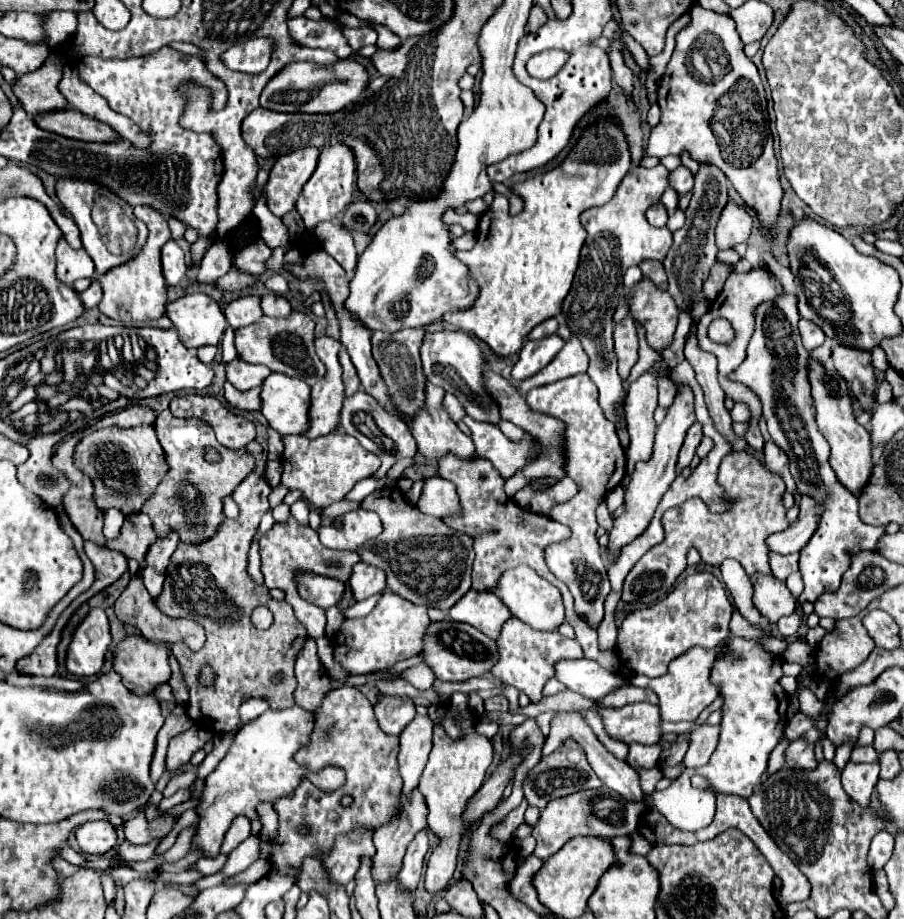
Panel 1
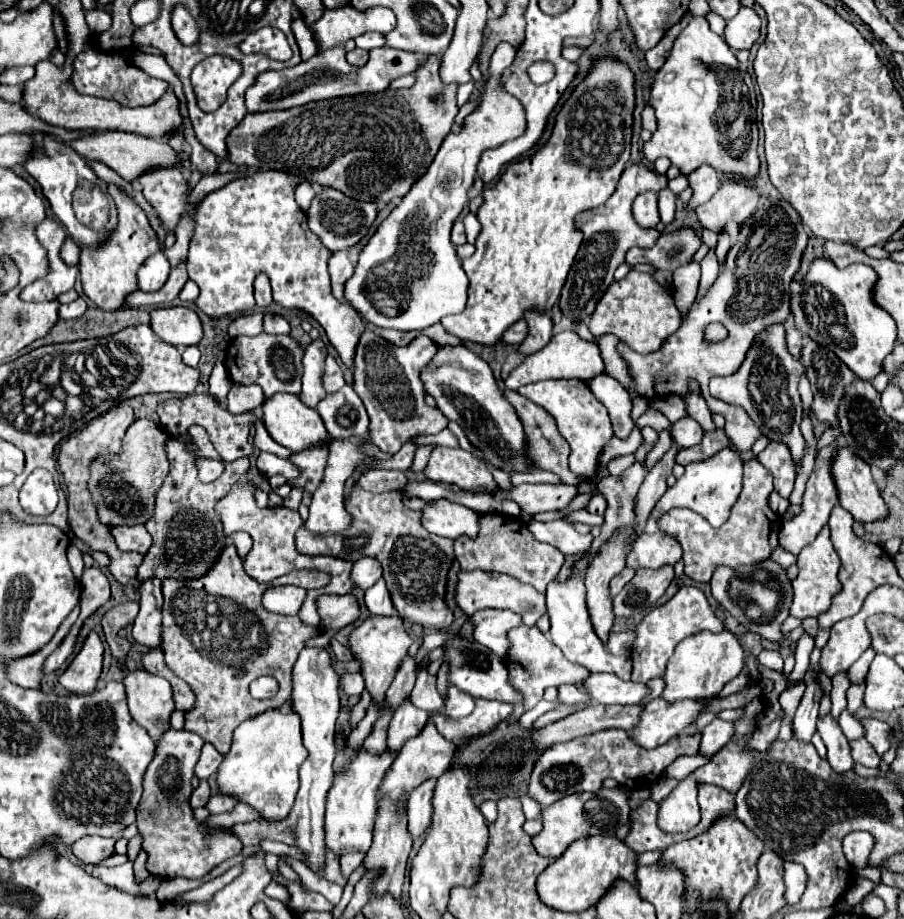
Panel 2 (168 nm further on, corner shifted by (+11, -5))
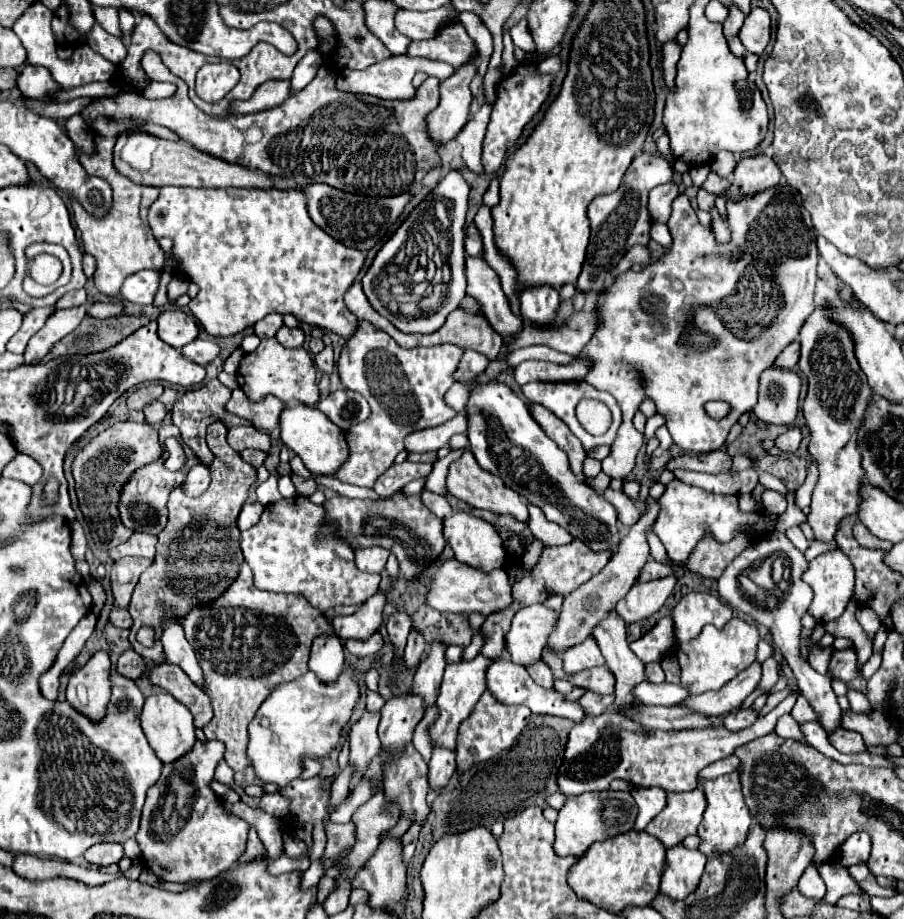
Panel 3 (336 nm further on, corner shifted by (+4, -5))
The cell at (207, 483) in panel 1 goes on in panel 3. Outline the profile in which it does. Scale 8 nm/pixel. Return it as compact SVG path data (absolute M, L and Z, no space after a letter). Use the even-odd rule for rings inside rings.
M214 422L208 426L206 442L208 448L214 454L214 462L210 464L212 482L210 488L198 496L188 498L180 488L174 488L168 500L168 524L158 534L158 546L156 546L156 558L152 566L140 576L132 600L128 606L128 612L134 620L130 628L130 644L132 648L158 664L164 664L164 648L160 644L146 648L136 640L138 628L150 624L156 634L162 630L164 616L170 618L184 618L192 606L206 606L208 602L214 602L220 598L224 590L236 580L236 574L240 572L240 564L244 562L242 550L240 550L240 530L236 526L238 514L248 500L248 490L252 484L256 484L256 468L246 464L236 450L232 450L226 442L226 426L222 422ZM176 502L184 506L184 510L176 510Z

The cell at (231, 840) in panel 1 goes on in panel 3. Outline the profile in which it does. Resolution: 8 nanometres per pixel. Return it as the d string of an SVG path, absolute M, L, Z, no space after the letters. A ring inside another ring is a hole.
M196 742L184 758L164 766L160 780L148 790L136 842L142 850L144 866L158 878L178 884L210 880L222 870L232 868L244 854L248 824L230 814L210 788L214 770L222 758L222 742Z

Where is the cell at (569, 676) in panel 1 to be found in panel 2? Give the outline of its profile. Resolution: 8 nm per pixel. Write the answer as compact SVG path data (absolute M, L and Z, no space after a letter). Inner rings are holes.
M589 674L581 688L599 704L639 704L647 694L645 684L623 682L613 674Z

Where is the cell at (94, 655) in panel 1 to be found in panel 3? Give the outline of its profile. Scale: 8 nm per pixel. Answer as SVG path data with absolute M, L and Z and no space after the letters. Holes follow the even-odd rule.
M96 652L86 666L70 676L66 700L92 722L100 722L110 702L110 660L106 652Z

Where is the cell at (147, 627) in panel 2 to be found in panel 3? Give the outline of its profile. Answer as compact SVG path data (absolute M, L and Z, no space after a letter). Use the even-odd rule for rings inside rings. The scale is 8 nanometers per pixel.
M164 618L164 632L160 636L160 642L164 644L164 652L166 652L168 662L180 666L184 670L184 674L188 674L188 678L200 690L204 690L204 672L198 664L194 648L184 638L184 630L182 630L182 626L178 626L176 620Z

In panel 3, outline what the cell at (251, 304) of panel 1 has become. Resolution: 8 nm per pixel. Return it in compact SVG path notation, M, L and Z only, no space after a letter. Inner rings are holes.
M268 314L254 324L254 334L258 338L274 338L276 332L282 328L282 314Z

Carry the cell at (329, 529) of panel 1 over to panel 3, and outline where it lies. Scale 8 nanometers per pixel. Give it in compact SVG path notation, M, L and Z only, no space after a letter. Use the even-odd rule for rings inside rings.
M358 322L356 332L346 340L340 352L338 372L342 386L360 392L368 400L370 416L346 432L350 458L336 472L340 482L372 488L376 478L384 474L384 470L394 464L394 458L404 450L406 434L440 426L456 416L456 412L444 402L444 394L454 384L452 374L462 354L464 350L454 344L406 350L384 330L372 326L372 322Z

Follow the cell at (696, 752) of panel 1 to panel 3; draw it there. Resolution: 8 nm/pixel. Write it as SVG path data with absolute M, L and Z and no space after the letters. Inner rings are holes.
M746 708L746 710L734 710L734 712L730 712L726 718L724 718L724 726L728 728L728 730L742 730L742 728L748 728L748 726L752 726L754 722L756 722L756 718L760 716L760 712L758 710L754 710L754 708Z

